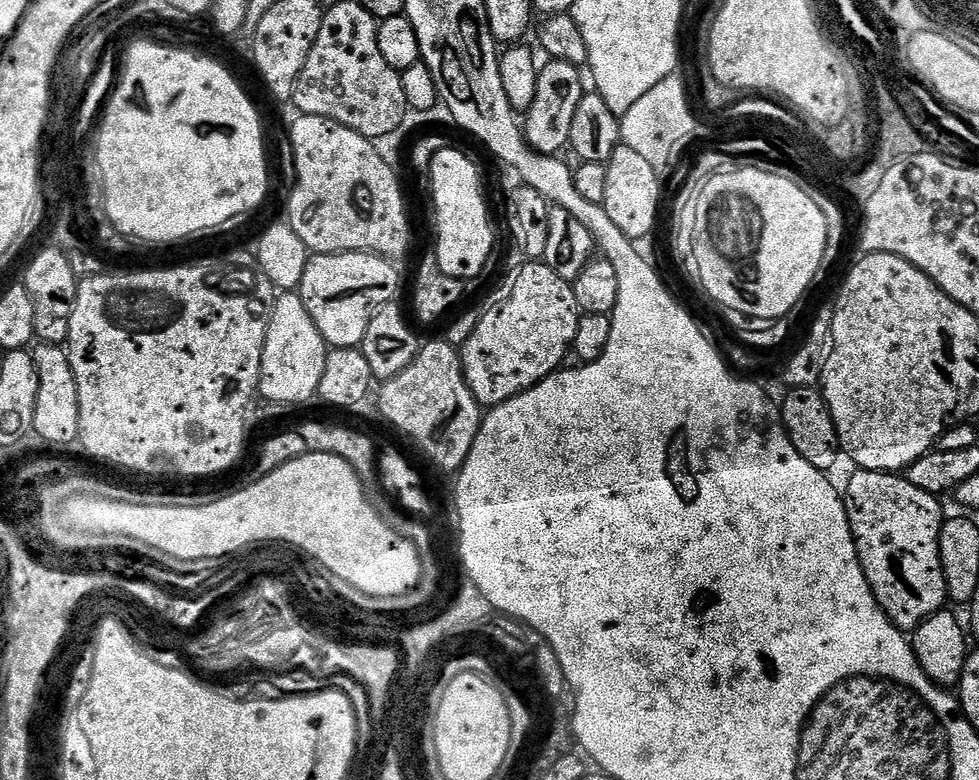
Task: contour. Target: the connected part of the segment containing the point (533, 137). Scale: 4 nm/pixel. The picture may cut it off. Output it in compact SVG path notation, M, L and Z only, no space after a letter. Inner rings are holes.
M549 59L548 65L543 65L538 74L538 90L534 94L534 102L528 107L526 119L523 121L524 137L528 139L528 145L535 152L542 155L554 156L563 153L563 148L569 147L568 139L570 138L570 125L574 123L574 110L578 110L578 102L582 102L582 98L586 95L584 88L584 80L580 77L581 69L577 65L570 62L562 62L561 60Z

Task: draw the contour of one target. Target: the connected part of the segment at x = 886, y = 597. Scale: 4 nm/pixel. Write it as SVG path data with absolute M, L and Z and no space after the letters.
M863 470L853 473L848 485L843 485L842 495L856 543L856 557L860 560L866 582L881 610L897 628L914 630L923 620L941 611L949 603L948 587L940 561L940 531L946 513L940 509L941 501L937 497L926 494L926 490L918 490L918 486L914 486L903 475Z

